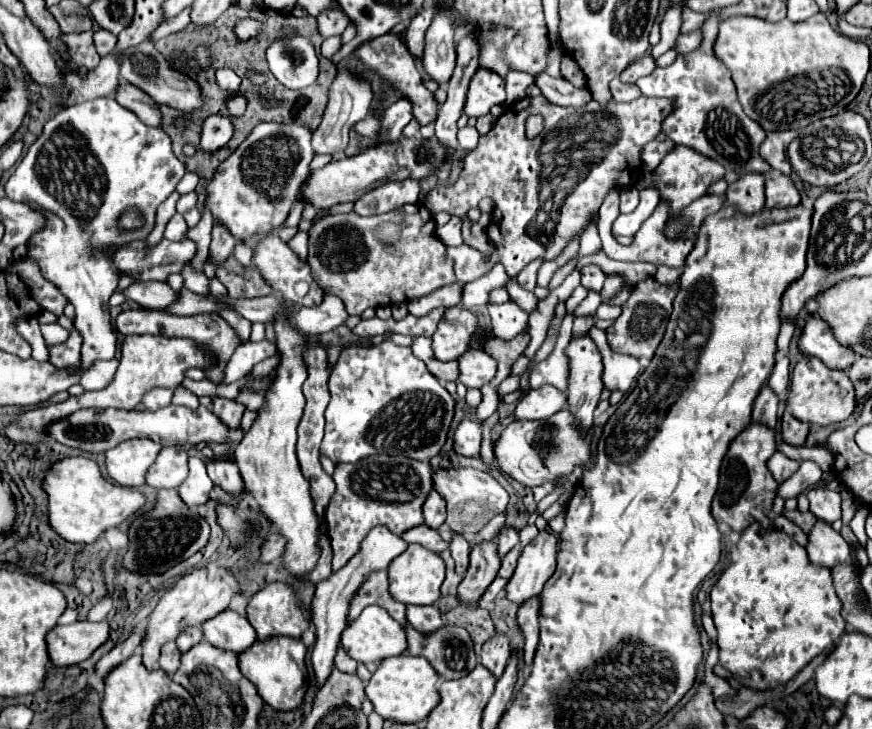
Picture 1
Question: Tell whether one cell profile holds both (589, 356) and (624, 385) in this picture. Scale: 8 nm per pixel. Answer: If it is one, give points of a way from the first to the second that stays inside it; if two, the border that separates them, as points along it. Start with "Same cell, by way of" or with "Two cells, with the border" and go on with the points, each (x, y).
Two cells, with the border (588, 336), (593, 340), (593, 343), (596, 343), (597, 349), (599, 350), (599, 353), (602, 357), (603, 370), (601, 379), (604, 388)

